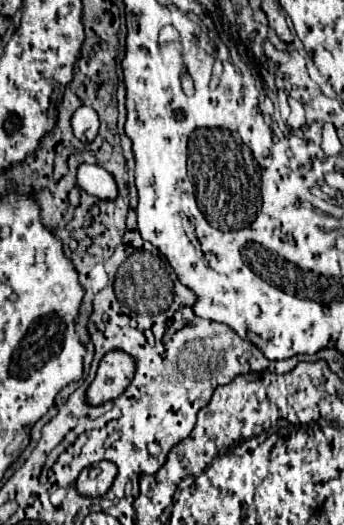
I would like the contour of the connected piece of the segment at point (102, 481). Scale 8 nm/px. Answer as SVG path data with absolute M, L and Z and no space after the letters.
M101 461L99 467L101 467L101 473L95 479L89 479L89 475L87 475L89 469L81 471L81 475L77 479L77 491L81 495L85 495L85 497L103 497L109 491L109 487L111 487L111 483L117 475L117 467L111 461Z

